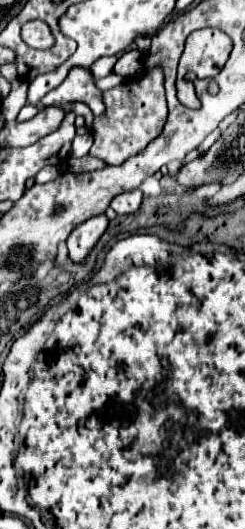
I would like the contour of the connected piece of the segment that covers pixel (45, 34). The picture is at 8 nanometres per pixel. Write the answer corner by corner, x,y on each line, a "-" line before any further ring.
41,20
25,23
21,29
22,39
35,49
49,49
53,45
53,35
49,27

